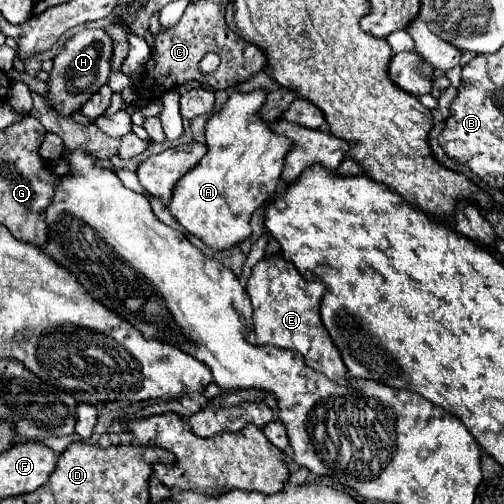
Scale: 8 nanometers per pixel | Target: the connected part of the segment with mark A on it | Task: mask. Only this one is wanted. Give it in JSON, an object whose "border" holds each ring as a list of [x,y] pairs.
{"border":[[[264,90],[250,94],[234,92],[224,108],[206,122],[208,154],[172,188],[170,214],[188,234],[200,238],[214,250],[228,250],[250,236],[250,218],[256,208],[274,196],[284,156],[292,148],[290,140],[272,134],[268,122],[258,118],[264,100]]]}

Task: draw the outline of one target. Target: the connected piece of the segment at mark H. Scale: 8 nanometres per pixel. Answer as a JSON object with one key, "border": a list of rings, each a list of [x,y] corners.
{"border":[[[82,30],[76,36],[72,36],[64,44],[64,48],[56,54],[54,68],[46,84],[48,88],[46,100],[60,116],[70,116],[72,112],[78,112],[90,100],[90,96],[106,84],[112,72],[110,52],[112,52],[112,40],[106,36],[104,30]]]}

